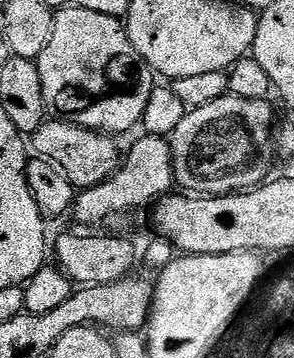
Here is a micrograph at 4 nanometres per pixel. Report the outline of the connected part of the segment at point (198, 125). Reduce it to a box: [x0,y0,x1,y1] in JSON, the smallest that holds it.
[168,94,275,197]

